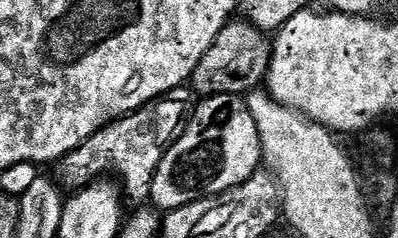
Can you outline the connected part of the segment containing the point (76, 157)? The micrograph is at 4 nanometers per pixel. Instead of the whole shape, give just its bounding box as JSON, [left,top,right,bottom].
[67,90,190,201]

